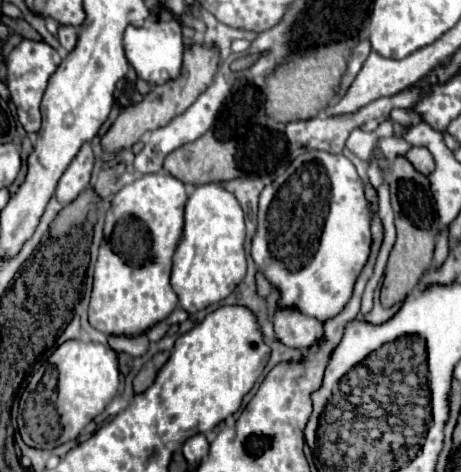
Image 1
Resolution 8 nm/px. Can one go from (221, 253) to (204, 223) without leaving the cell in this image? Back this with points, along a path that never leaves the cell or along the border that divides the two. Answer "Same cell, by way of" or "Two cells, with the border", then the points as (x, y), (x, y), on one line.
Same cell, by way of (214, 256)

